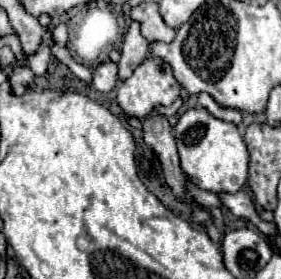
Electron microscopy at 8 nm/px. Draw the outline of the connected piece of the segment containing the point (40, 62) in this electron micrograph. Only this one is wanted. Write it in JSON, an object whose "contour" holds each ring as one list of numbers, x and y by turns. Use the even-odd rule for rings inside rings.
{"contour":[[44,45,41,46,36,53,27,57,31,70,34,72,34,74,41,76,46,73,50,55,50,47]]}

